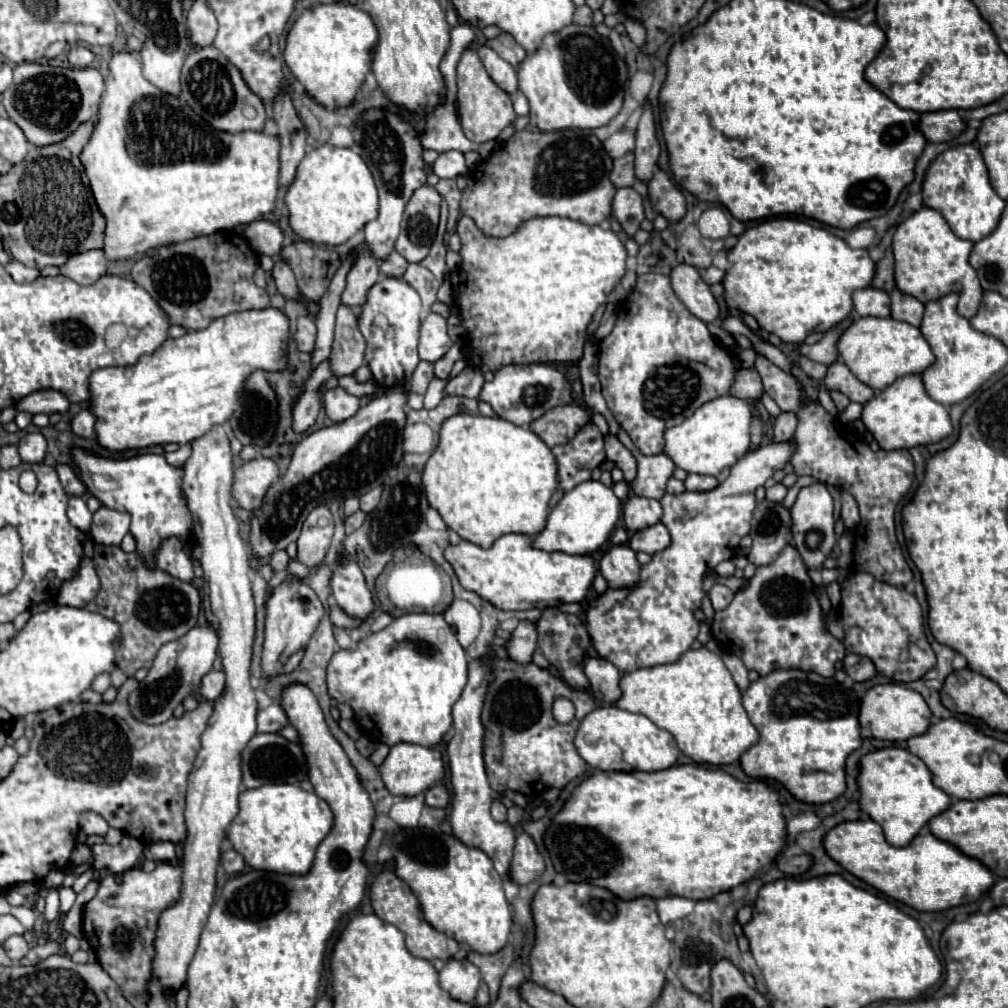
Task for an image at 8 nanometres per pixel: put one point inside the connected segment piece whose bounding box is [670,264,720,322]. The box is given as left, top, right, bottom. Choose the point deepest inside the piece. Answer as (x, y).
(695, 294)

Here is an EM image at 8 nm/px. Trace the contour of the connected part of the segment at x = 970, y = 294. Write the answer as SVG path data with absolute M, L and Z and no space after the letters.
M926 206L920 208L918 212L902 220L894 232L892 250L896 260L896 288L918 298L922 304L962 290L962 296L958 300L958 314L962 314L964 318L972 318L982 302L982 286L968 262L972 248L974 242L958 238L938 210Z

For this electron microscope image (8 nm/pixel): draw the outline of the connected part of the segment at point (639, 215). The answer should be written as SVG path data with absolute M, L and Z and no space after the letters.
M618 188L612 204L614 212L612 216L622 224L622 228L634 236L636 230L640 228L640 222L644 220L644 206L642 206L642 196L632 188Z

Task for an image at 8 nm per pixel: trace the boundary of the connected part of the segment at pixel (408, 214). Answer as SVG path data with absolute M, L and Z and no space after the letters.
M434 186L418 188L402 218L402 232L396 240L396 252L408 262L422 262L434 242L440 218L440 194Z

